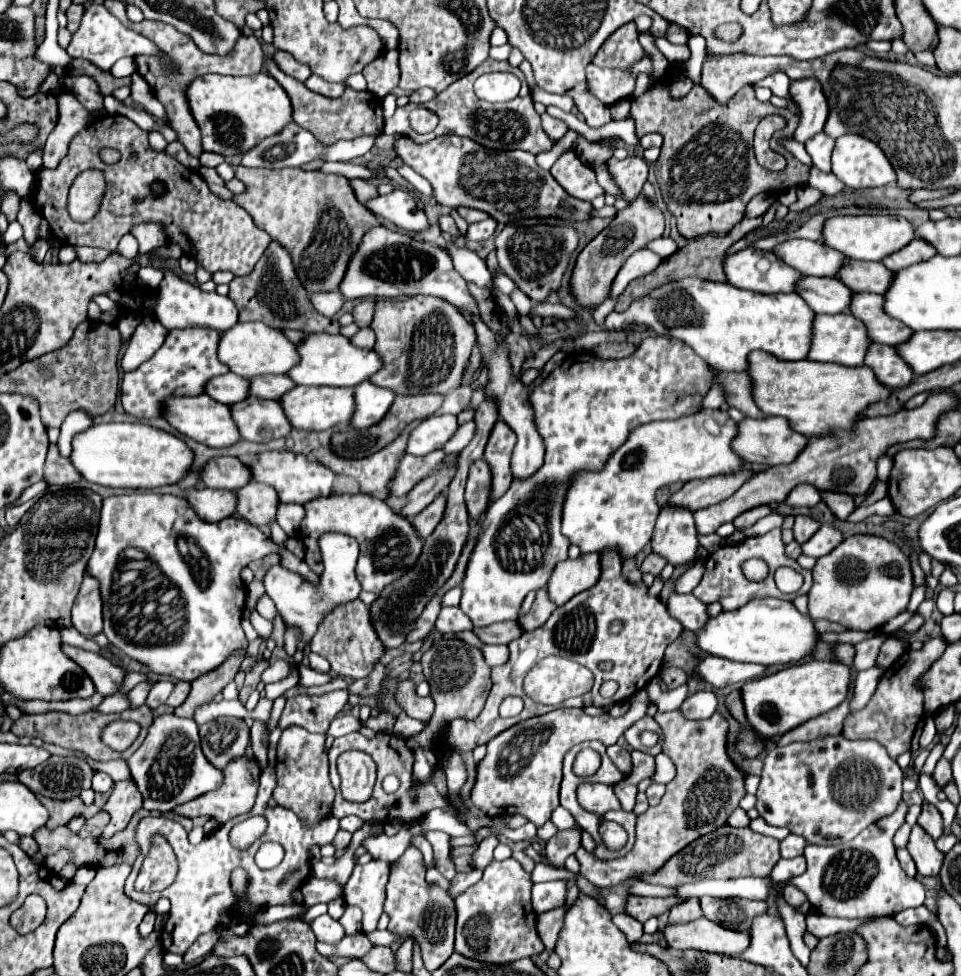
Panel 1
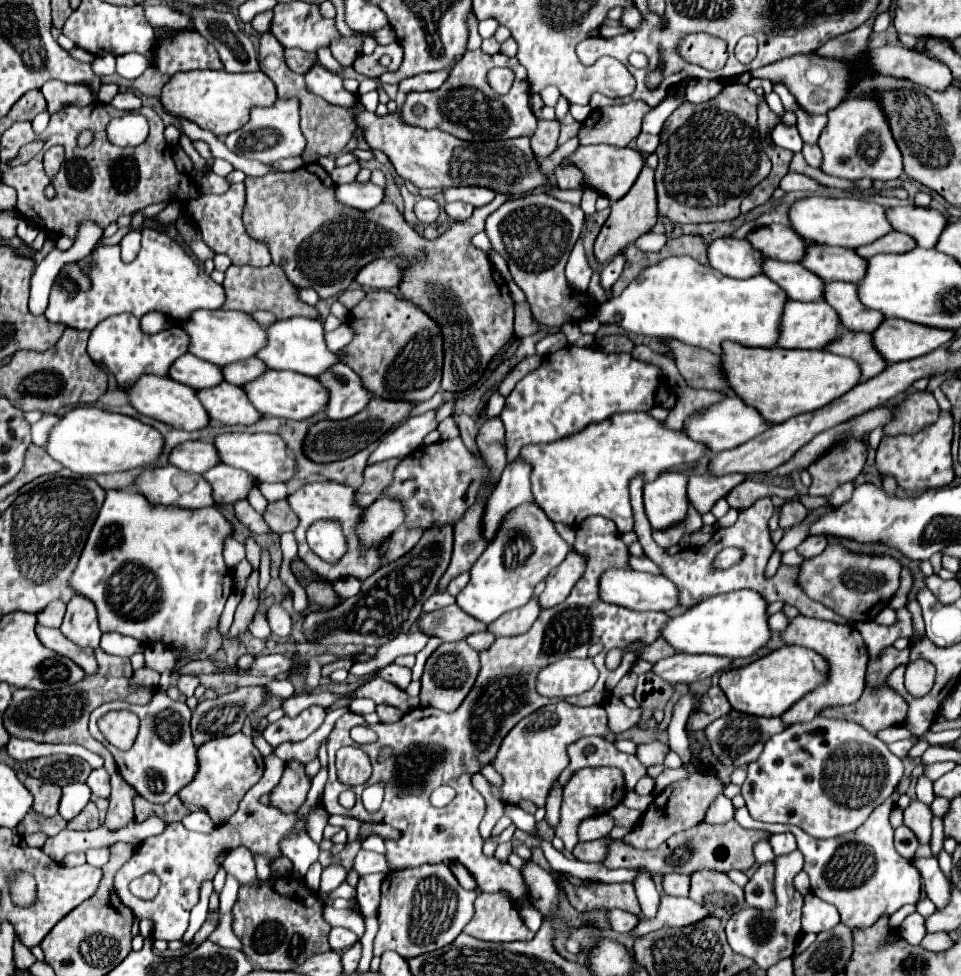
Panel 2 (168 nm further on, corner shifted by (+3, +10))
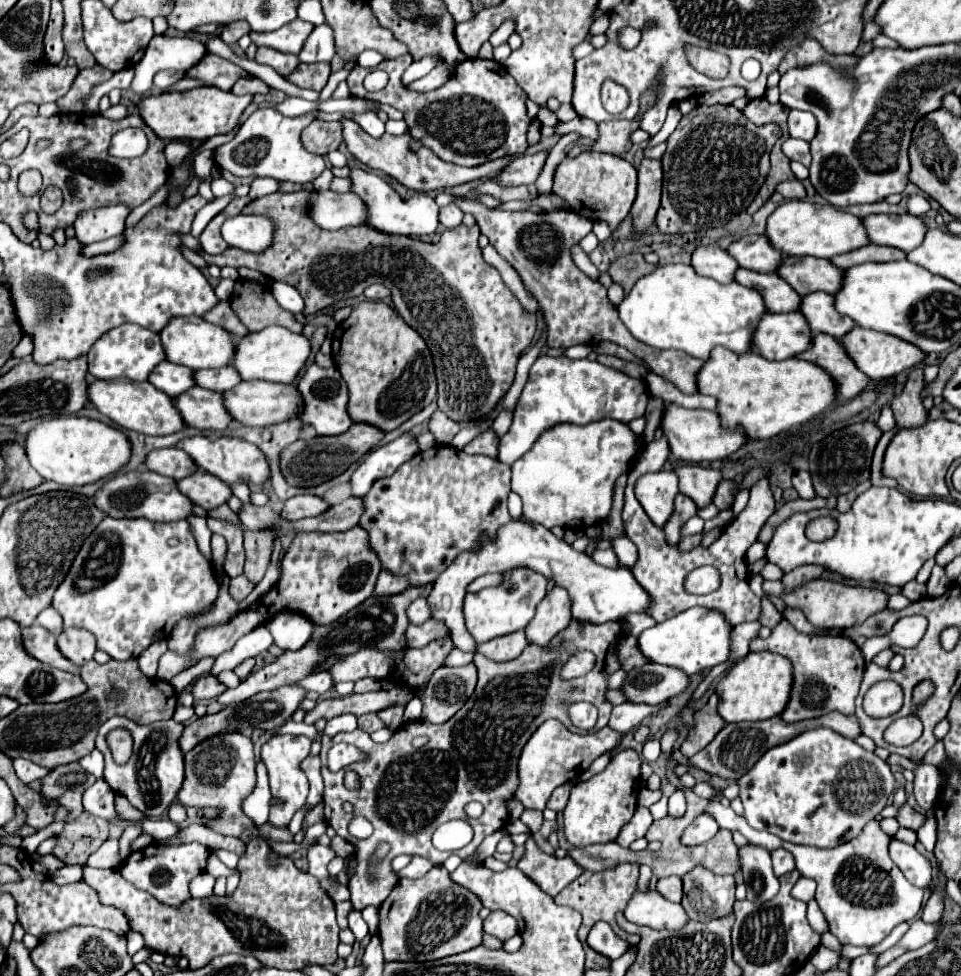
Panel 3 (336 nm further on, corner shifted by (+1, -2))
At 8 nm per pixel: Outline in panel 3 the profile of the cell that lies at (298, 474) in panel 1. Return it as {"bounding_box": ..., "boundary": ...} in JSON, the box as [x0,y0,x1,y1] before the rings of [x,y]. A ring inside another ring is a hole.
{"bounding_box":[177,436,271,484],"boundary":[[[195,436],[195,438],[187,438],[187,440],[179,442],[177,448],[185,450],[195,460],[195,464],[199,468],[203,468],[205,472],[221,478],[227,484],[237,484],[237,482],[245,482],[245,484],[265,484],[267,480],[271,480],[269,460],[265,460],[265,456],[261,456],[261,450],[255,444],[249,444],[245,440],[219,438],[219,440],[211,442],[205,436]]]}

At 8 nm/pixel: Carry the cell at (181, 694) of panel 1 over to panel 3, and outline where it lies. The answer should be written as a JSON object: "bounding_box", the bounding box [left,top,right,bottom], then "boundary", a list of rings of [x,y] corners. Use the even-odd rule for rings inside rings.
{"bounding_box":[191,674,225,700],"boundary":[[[211,674],[199,676],[193,682],[193,686],[191,686],[191,694],[195,696],[195,700],[211,700],[211,698],[217,698],[223,690],[225,690],[225,686],[221,686],[217,682],[217,678],[211,676]]]}

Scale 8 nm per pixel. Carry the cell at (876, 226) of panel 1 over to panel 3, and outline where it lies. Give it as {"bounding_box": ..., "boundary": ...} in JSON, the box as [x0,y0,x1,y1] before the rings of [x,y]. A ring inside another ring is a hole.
{"bounding_box":[767,200,871,258],"boundary":[[[787,200],[769,216],[767,232],[769,242],[787,256],[815,256],[833,258],[837,254],[847,254],[851,250],[871,244],[861,218],[837,210],[831,204],[815,204],[807,200]]]}

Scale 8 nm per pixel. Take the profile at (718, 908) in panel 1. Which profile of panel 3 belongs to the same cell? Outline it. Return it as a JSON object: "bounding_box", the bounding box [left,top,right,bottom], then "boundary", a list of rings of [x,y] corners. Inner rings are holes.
{"bounding_box":[683,866,735,920],"boundary":[[[697,866],[683,876],[683,908],[691,920],[713,920],[729,916],[735,904],[735,878],[717,876]]]}

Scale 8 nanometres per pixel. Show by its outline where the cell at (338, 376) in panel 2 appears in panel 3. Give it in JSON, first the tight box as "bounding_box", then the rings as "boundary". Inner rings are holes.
{"bounding_box":[297,364,353,436],"boundary":[[[311,364],[303,378],[299,380],[297,384],[301,388],[301,394],[305,398],[305,410],[301,412],[301,420],[305,424],[311,424],[315,426],[317,434],[321,436],[337,436],[337,434],[343,434],[347,432],[351,426],[353,426],[353,420],[347,412],[347,404],[349,404],[349,390],[347,390],[347,384],[345,380],[341,378],[341,374],[337,372],[337,368],[319,368],[317,364]]]}

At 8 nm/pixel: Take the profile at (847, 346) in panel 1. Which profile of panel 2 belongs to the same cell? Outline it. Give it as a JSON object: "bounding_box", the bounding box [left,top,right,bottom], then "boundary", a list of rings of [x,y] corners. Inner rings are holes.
{"bounding_box":[779,300,839,350],"boundary":[[[823,300],[785,302],[779,324],[779,348],[823,350],[839,332],[839,316]]]}

